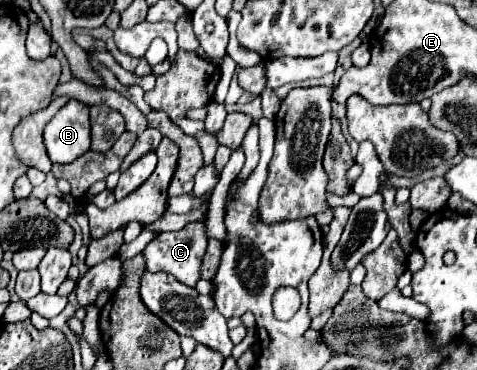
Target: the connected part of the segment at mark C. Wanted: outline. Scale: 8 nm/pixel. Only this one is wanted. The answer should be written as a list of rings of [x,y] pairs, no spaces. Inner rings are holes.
[[[189,222],[185,228],[175,232],[159,232],[143,250],[145,272],[169,272],[179,282],[195,286],[195,282],[199,280],[201,258],[205,254],[205,248],[207,248],[207,234],[203,222]]]

